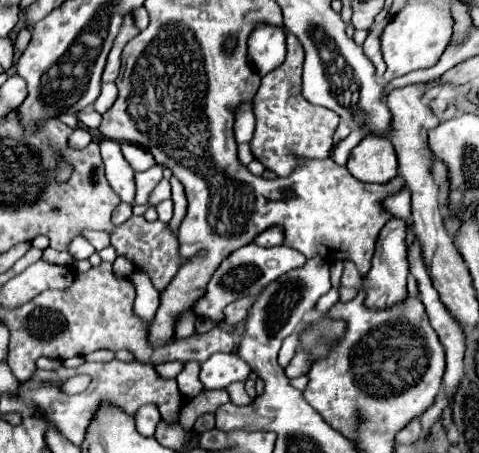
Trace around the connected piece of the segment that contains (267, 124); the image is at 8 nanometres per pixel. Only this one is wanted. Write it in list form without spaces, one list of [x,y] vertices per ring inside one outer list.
[[[286,31],[286,45],[288,45],[286,61],[278,69],[262,77],[262,85],[254,101],[256,131],[250,141],[254,159],[258,159],[268,171],[274,171],[278,177],[286,177],[288,173],[292,173],[292,169],[298,165],[296,157],[310,157],[310,159],[330,157],[334,147],[332,135],[340,121],[340,117],[334,111],[304,101],[300,93],[304,49],[290,31]]]

